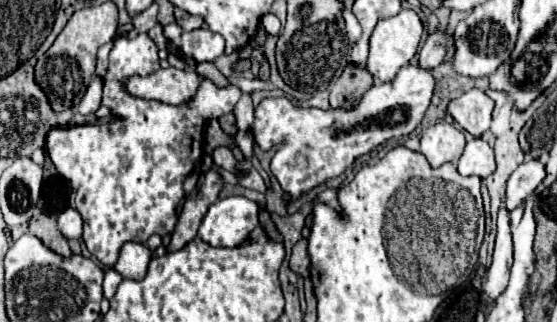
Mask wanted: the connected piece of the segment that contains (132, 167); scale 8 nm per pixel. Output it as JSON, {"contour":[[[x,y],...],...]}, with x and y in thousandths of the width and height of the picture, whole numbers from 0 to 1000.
{"contour":[[[248,106],[237,124],[205,124],[205,143],[197,155],[197,205],[187,236],[190,261],[183,323],[201,335],[205,360],[276,366],[276,379],[284,379],[291,398],[226,391],[226,379],[219,379],[215,366],[194,385],[147,385],[118,398],[104,391],[104,404],[111,404],[108,472],[147,478],[101,478],[97,466],[93,484],[86,472],[101,528],[126,565],[129,590],[136,596],[136,652],[151,683],[147,745],[154,770],[190,826],[201,826],[208,814],[212,783],[226,752],[259,758],[273,727],[298,733],[312,714],[312,696],[320,683],[316,646],[330,615],[327,571],[363,491],[366,379],[381,360],[391,366],[406,348],[417,348],[420,323],[434,298],[434,280],[427,267],[409,261],[395,273],[373,245],[363,252],[352,289],[363,295],[363,307],[355,304],[363,332],[348,326],[354,320],[348,311],[321,329],[255,311],[226,292],[215,273],[215,242],[241,230],[273,230],[284,211],[284,143],[266,106]]]}

